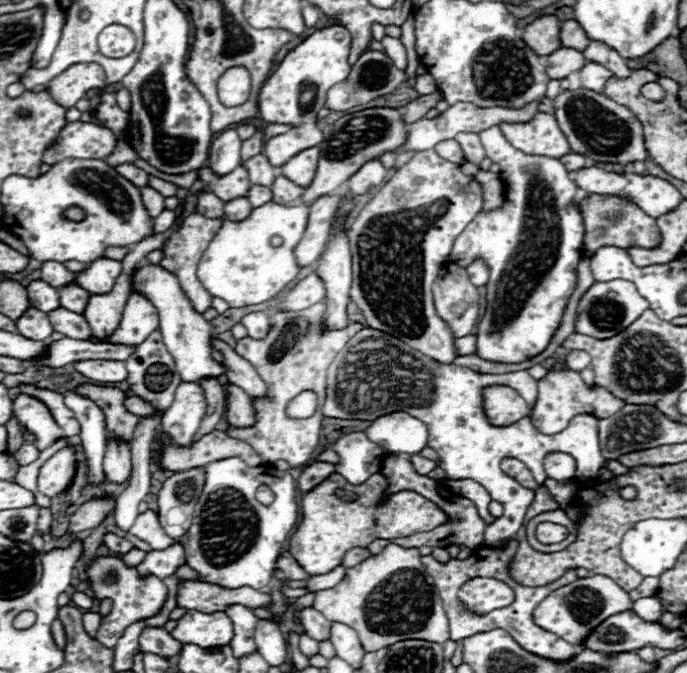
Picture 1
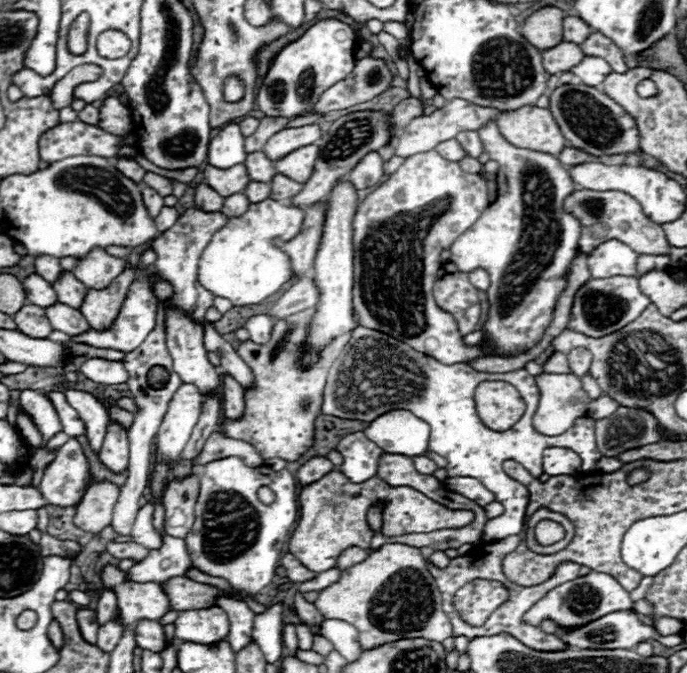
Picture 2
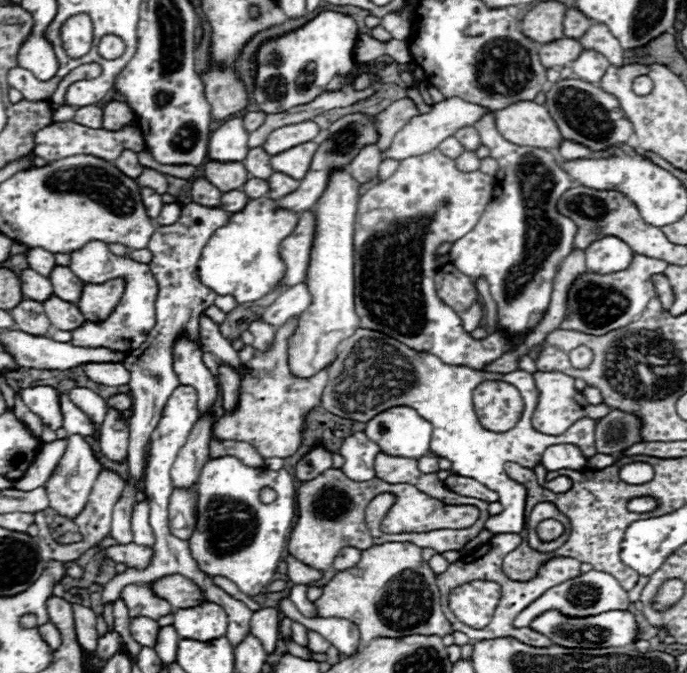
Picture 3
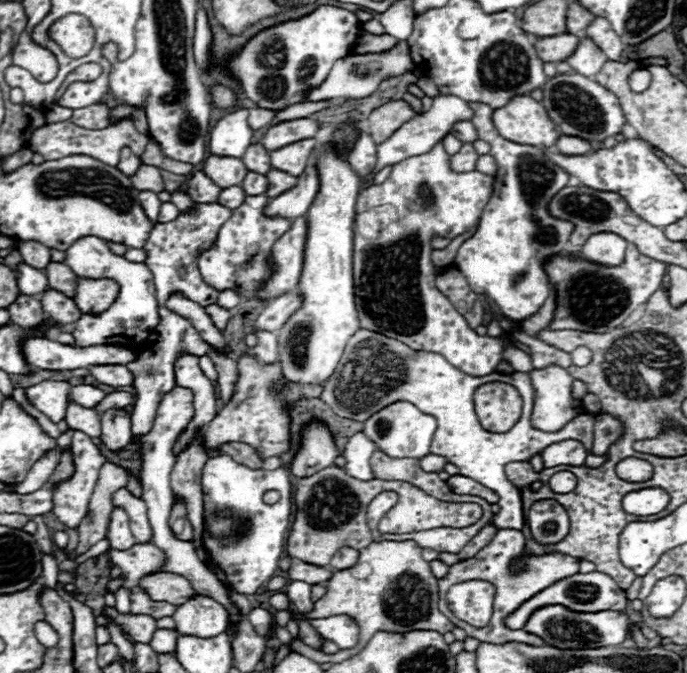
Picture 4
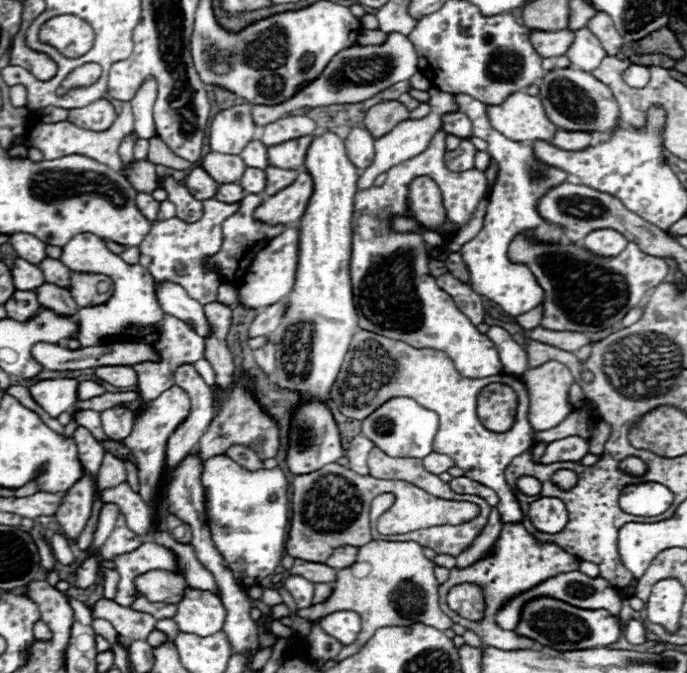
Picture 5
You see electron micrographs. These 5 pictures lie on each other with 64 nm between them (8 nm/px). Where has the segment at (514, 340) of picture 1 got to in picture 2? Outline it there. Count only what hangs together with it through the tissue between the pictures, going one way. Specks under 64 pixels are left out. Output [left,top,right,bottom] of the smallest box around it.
[450,122,580,358]

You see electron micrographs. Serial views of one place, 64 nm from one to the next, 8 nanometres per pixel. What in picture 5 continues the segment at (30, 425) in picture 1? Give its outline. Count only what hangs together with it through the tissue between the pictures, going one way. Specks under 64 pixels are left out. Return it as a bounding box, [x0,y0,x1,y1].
[28,378,78,418]

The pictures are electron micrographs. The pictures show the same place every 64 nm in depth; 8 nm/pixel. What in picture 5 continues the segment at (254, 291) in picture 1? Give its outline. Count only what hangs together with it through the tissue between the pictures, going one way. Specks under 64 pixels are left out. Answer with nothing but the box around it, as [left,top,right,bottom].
[204,196,286,286]

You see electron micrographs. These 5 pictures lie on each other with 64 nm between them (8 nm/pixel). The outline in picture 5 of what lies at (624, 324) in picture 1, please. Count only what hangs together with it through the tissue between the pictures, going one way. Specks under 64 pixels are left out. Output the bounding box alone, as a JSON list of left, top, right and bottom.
[510,236,670,332]

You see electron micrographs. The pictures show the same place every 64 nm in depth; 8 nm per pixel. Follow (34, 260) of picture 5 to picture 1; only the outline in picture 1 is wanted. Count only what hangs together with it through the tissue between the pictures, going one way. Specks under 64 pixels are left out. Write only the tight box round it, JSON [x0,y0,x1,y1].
[40,262,76,288]

